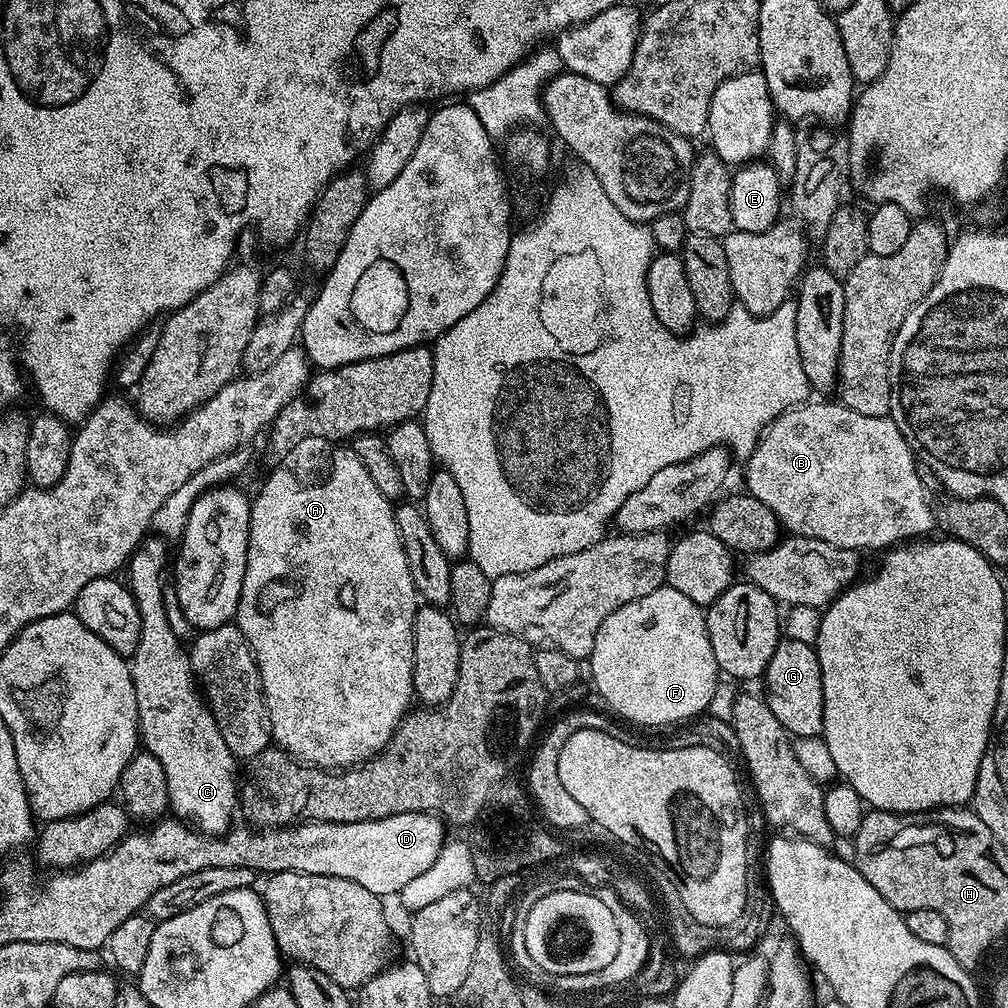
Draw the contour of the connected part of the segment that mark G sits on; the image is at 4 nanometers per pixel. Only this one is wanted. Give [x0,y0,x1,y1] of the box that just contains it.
[762,637,824,737]

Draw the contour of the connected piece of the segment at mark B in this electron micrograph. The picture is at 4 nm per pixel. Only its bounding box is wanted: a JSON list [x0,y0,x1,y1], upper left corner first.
[746,402,934,552]

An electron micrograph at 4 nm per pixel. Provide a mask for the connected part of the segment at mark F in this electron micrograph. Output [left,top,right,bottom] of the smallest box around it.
[591,586,718,726]

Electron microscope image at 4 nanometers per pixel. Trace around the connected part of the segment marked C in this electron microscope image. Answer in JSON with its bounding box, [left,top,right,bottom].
[126,539,238,836]

